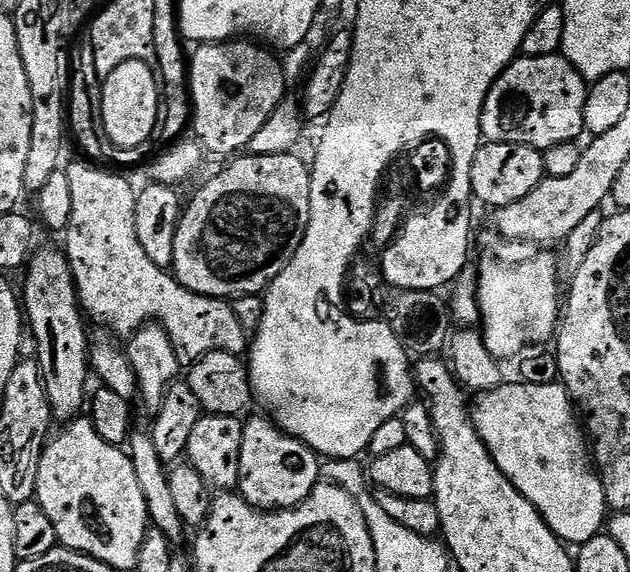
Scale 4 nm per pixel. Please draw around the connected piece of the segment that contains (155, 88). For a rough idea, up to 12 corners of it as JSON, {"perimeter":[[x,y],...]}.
{"perimeter":[[144,62],[102,82],[113,147],[135,151],[154,132],[160,83]]}

